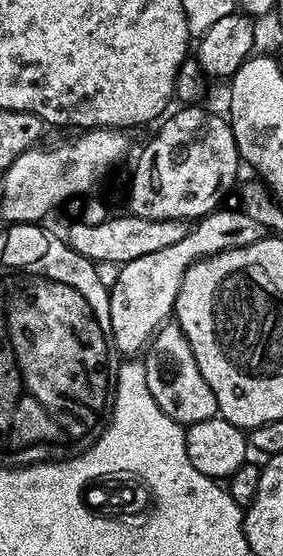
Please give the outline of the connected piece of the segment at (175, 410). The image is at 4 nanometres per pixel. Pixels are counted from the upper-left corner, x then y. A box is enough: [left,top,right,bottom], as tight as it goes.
[143,322,218,426]

